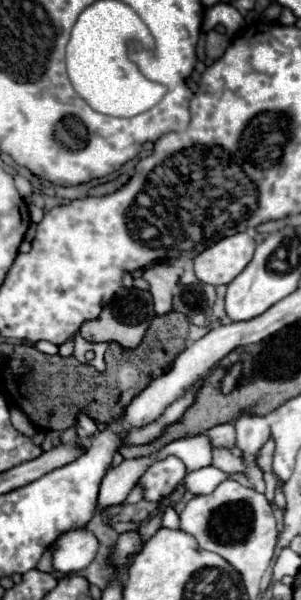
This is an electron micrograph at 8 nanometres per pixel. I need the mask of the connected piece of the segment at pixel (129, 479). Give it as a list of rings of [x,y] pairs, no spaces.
[[[148,457],[124,459],[120,465],[110,467],[106,477],[102,479],[102,489],[98,495],[96,509],[106,509],[110,505],[122,503],[138,483],[138,477],[142,475],[142,469],[146,469],[146,465],[150,465]]]

